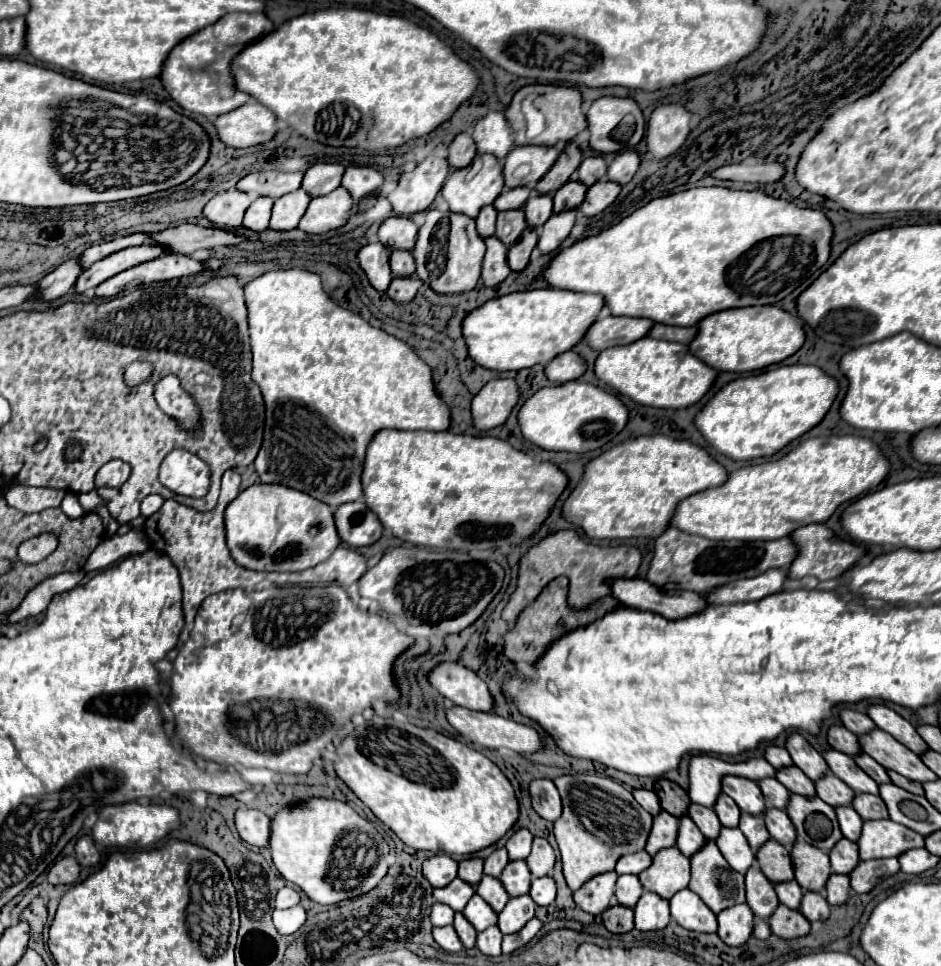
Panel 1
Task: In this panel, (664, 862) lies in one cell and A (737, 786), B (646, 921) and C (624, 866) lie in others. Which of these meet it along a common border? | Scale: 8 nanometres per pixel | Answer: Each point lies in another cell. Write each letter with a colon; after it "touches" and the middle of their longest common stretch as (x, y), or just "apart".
A: apart
B: touches (657, 894)
C: touches (648, 867)

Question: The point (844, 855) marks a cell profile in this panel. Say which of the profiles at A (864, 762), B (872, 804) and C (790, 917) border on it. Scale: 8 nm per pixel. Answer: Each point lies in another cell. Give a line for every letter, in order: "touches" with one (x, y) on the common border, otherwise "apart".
A: apart
B: apart
C: apart

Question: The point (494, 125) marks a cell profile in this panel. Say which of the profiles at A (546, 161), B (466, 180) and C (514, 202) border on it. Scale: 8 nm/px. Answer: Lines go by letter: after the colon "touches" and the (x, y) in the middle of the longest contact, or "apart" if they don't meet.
A: touches (508, 154)
B: touches (491, 154)
C: apart

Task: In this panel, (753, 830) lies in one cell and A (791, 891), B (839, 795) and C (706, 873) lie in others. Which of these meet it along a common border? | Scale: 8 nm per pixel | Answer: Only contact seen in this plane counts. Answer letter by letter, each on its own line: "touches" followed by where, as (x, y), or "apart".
A: apart
B: apart
C: apart

